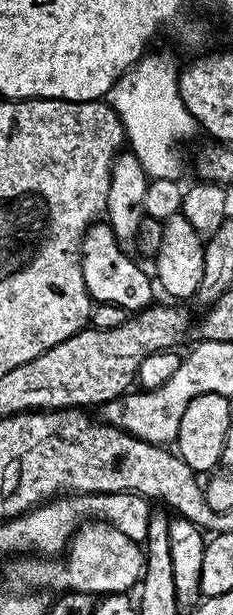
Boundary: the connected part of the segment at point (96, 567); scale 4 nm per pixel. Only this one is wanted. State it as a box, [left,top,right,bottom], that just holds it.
[52,520,146,596]

